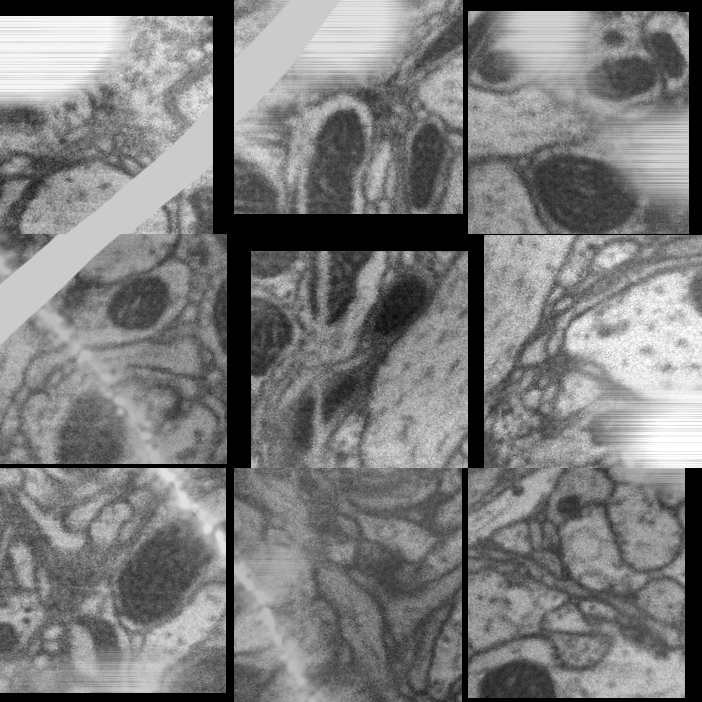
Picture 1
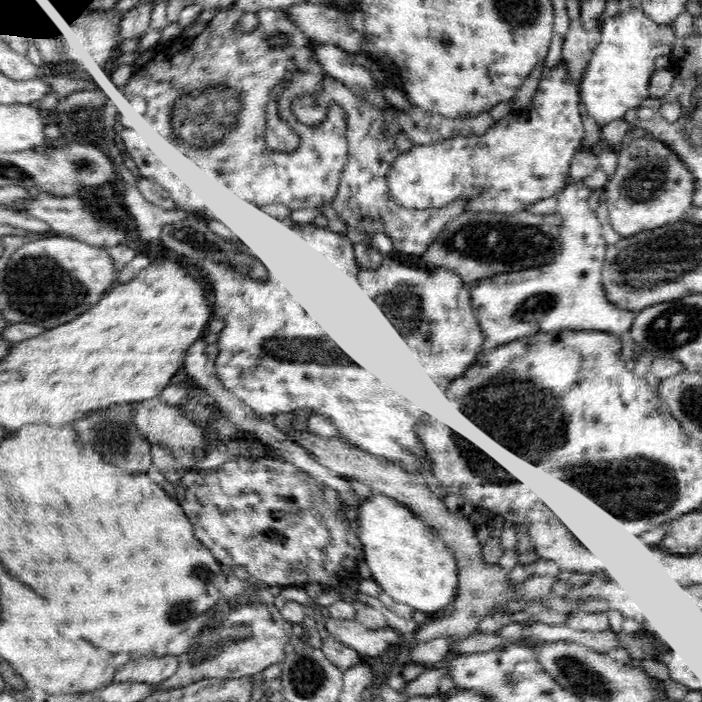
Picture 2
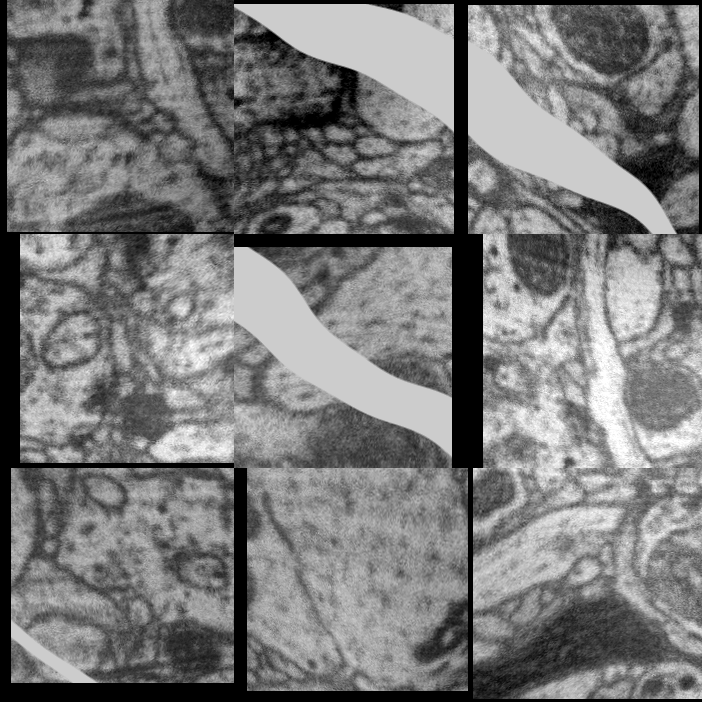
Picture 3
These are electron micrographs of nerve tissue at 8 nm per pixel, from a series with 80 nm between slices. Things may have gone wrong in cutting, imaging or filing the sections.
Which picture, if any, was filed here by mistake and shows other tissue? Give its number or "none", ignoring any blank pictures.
1

